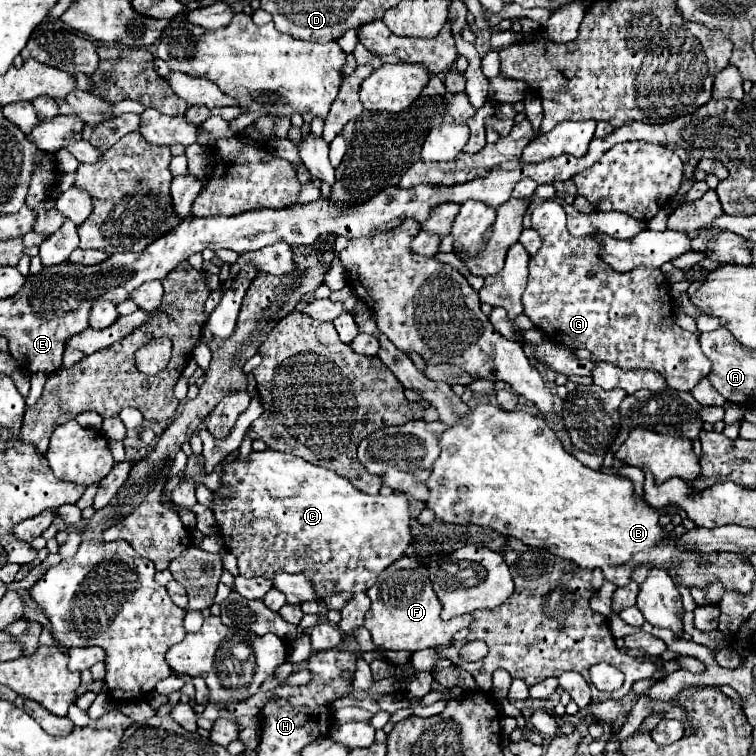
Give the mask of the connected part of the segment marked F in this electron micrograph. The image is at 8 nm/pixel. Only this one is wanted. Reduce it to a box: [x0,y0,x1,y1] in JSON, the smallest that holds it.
[365,557,473,651]

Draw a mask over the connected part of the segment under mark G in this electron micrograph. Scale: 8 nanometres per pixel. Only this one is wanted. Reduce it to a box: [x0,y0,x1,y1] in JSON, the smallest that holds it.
[523,200,711,391]

